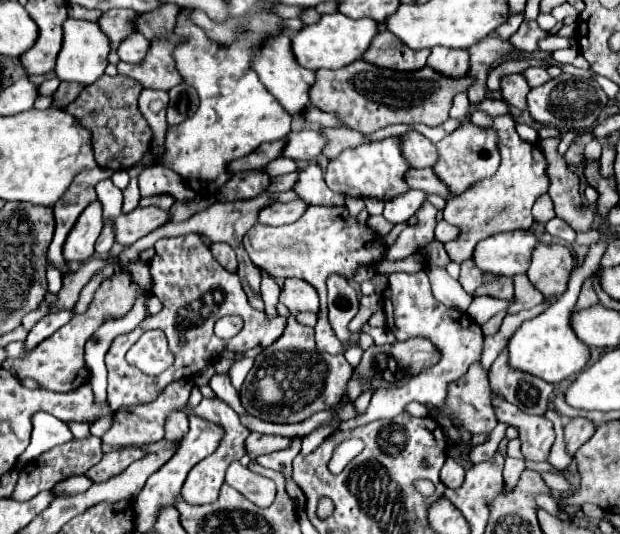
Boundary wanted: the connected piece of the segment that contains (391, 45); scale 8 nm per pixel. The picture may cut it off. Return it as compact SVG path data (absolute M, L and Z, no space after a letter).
M380 30L374 40L370 42L368 50L364 52L362 60L388 70L398 72L414 72L426 66L426 58L430 56L430 50L424 52L412 52L410 48L404 48L396 36L392 36L388 30Z

